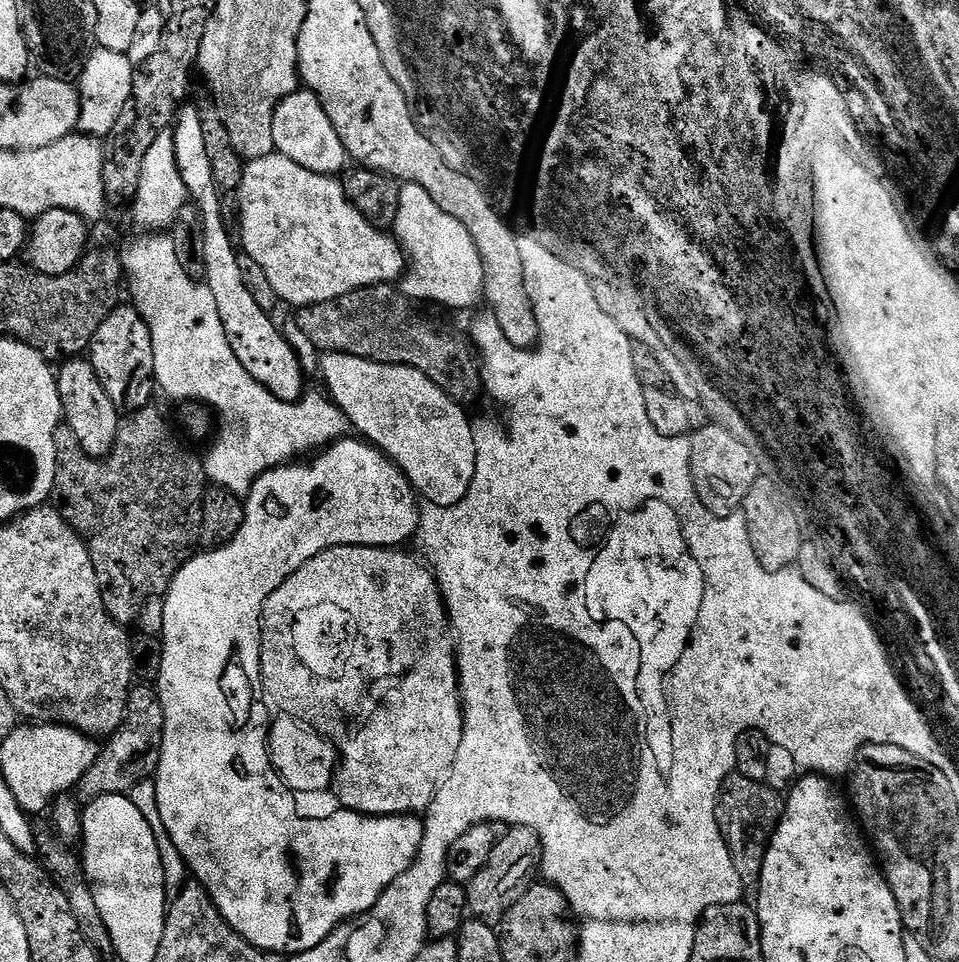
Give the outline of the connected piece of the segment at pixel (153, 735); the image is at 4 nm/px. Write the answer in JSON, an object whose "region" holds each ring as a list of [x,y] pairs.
{"region":[[[133,687],[128,693],[124,720],[116,727],[116,731],[107,737],[94,766],[90,766],[90,770],[86,770],[84,777],[76,783],[75,799],[85,805],[103,796],[123,796],[131,793],[132,788],[138,786],[138,782],[153,779],[156,768],[160,765],[163,741],[164,711],[159,691],[155,687]]]}

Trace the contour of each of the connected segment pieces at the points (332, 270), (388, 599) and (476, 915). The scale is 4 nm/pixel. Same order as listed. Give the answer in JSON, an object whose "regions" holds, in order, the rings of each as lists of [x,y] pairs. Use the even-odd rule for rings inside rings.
{"regions":[[[[273,150],[273,152],[266,154],[262,158],[245,163],[244,177],[240,179],[238,199],[240,199],[240,236],[238,232],[238,240],[242,245],[243,255],[254,258],[254,262],[258,262],[258,266],[262,266],[262,271],[265,272],[266,279],[270,281],[270,286],[274,286],[274,294],[277,301],[284,303],[285,300],[286,303],[292,304],[291,306],[305,308],[308,304],[330,302],[342,294],[350,294],[354,290],[365,288],[366,286],[392,284],[399,281],[405,271],[406,253],[400,244],[387,231],[376,228],[366,218],[362,218],[360,211],[346,198],[343,183],[336,176],[314,174],[314,170],[306,170],[302,166],[298,166],[298,162],[294,162],[290,158],[283,156],[282,153]]],[[[342,546],[341,548],[327,548],[322,554],[318,554],[310,562],[306,562],[296,571],[290,578],[286,578],[282,582],[282,586],[278,586],[278,590],[274,590],[274,594],[270,594],[268,601],[264,603],[264,618],[260,621],[260,678],[264,681],[264,690],[267,699],[280,707],[279,711],[283,715],[290,716],[300,722],[300,724],[316,725],[332,743],[333,748],[338,753],[338,770],[344,774],[344,788],[338,784],[335,785],[334,791],[340,806],[346,807],[352,804],[350,810],[354,810],[365,816],[379,816],[381,818],[404,818],[409,814],[427,813],[428,807],[432,804],[433,798],[436,796],[436,789],[440,787],[441,780],[447,777],[452,771],[452,763],[458,754],[458,746],[462,746],[462,734],[464,733],[464,715],[462,705],[460,703],[460,683],[456,674],[456,650],[454,641],[450,635],[450,625],[448,623],[448,614],[444,607],[444,597],[440,595],[440,587],[436,584],[436,576],[428,567],[427,563],[419,555],[404,552],[408,550],[397,550],[396,548],[363,548],[363,546]]],[[[509,827],[505,836],[501,835],[496,841],[494,850],[490,850],[490,858],[486,858],[486,866],[474,874],[468,885],[468,911],[471,919],[481,920],[483,924],[498,926],[502,918],[526,894],[526,890],[537,879],[542,862],[540,839],[534,830],[529,828]]]]}

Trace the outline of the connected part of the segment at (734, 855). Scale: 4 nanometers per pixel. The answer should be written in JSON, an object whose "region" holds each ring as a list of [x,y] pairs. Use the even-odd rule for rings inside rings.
{"region":[[[739,774],[724,779],[724,787],[718,801],[718,812],[726,821],[726,839],[734,870],[746,886],[756,886],[760,882],[760,871],[764,865],[764,855],[784,812],[785,797],[759,780],[751,780]]]}

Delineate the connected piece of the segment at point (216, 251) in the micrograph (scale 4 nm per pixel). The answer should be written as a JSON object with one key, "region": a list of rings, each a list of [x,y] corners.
{"region":[[[181,107],[175,121],[172,137],[174,154],[182,182],[186,182],[188,199],[200,211],[202,222],[202,258],[204,259],[203,283],[207,284],[210,294],[214,294],[214,303],[218,305],[218,318],[222,318],[222,330],[226,330],[226,342],[234,350],[234,358],[242,362],[249,381],[261,384],[270,394],[280,400],[297,400],[306,390],[304,368],[292,349],[292,344],[276,329],[269,313],[254,302],[246,282],[242,282],[242,266],[234,236],[228,233],[224,225],[224,204],[222,193],[216,189],[214,169],[210,167],[202,138],[201,109]]]}

